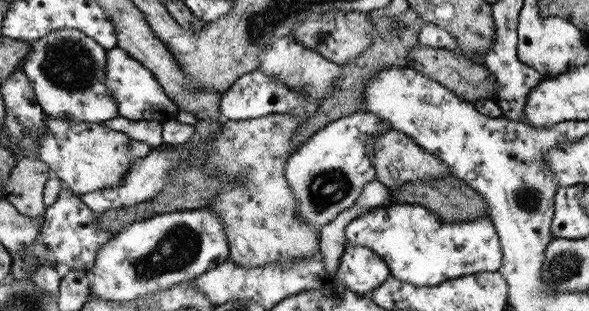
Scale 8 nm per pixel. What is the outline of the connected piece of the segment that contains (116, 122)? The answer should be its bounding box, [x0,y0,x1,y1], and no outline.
[101,115,163,148]

